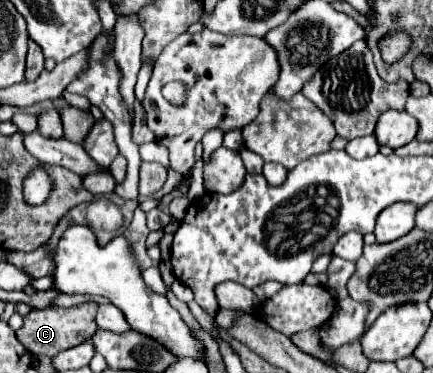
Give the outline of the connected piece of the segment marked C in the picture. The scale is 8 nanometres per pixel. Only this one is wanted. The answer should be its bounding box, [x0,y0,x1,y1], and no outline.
[16,303,98,357]

